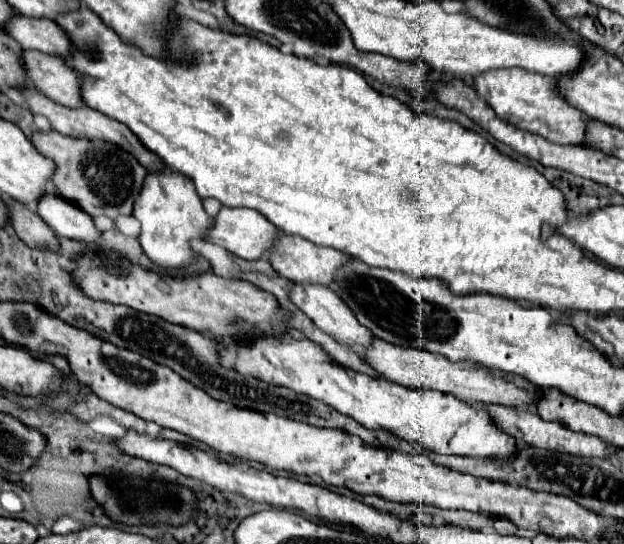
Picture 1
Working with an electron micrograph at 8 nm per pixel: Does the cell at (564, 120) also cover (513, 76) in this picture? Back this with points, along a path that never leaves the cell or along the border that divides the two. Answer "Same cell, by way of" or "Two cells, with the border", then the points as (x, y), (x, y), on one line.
Same cell, by way of (532, 97)

